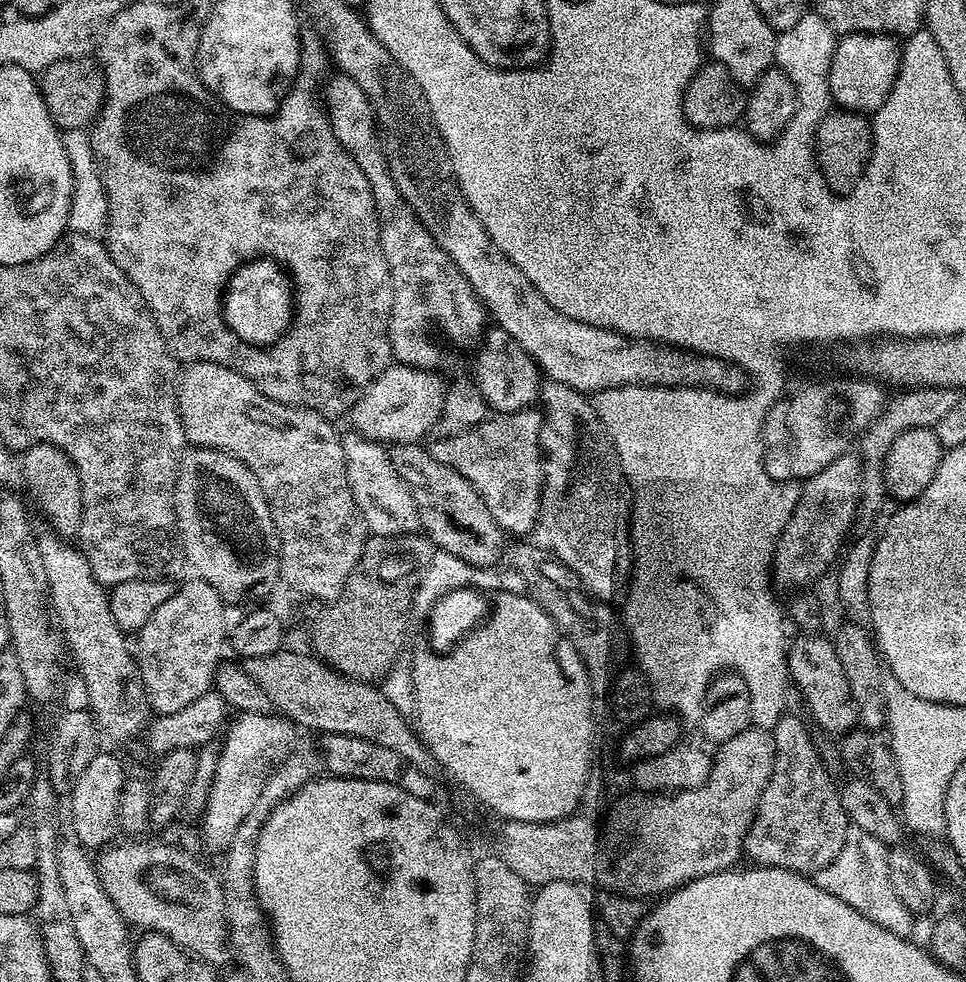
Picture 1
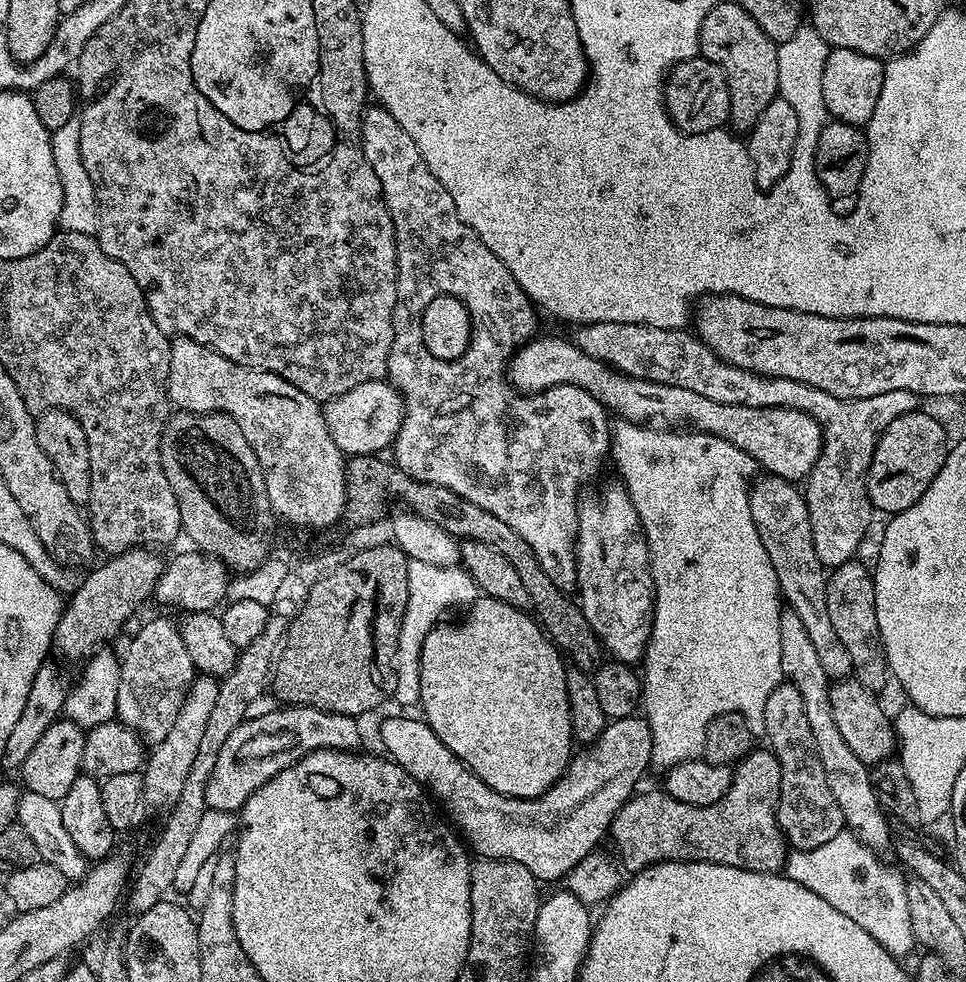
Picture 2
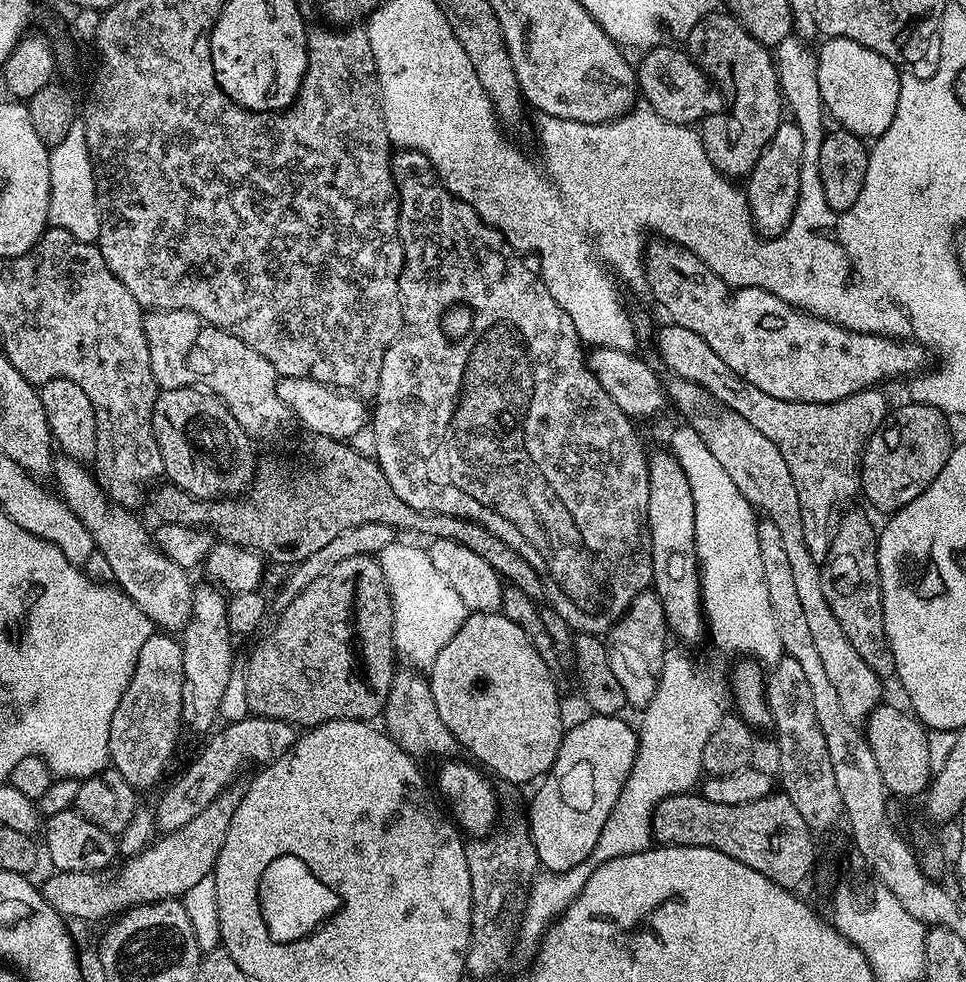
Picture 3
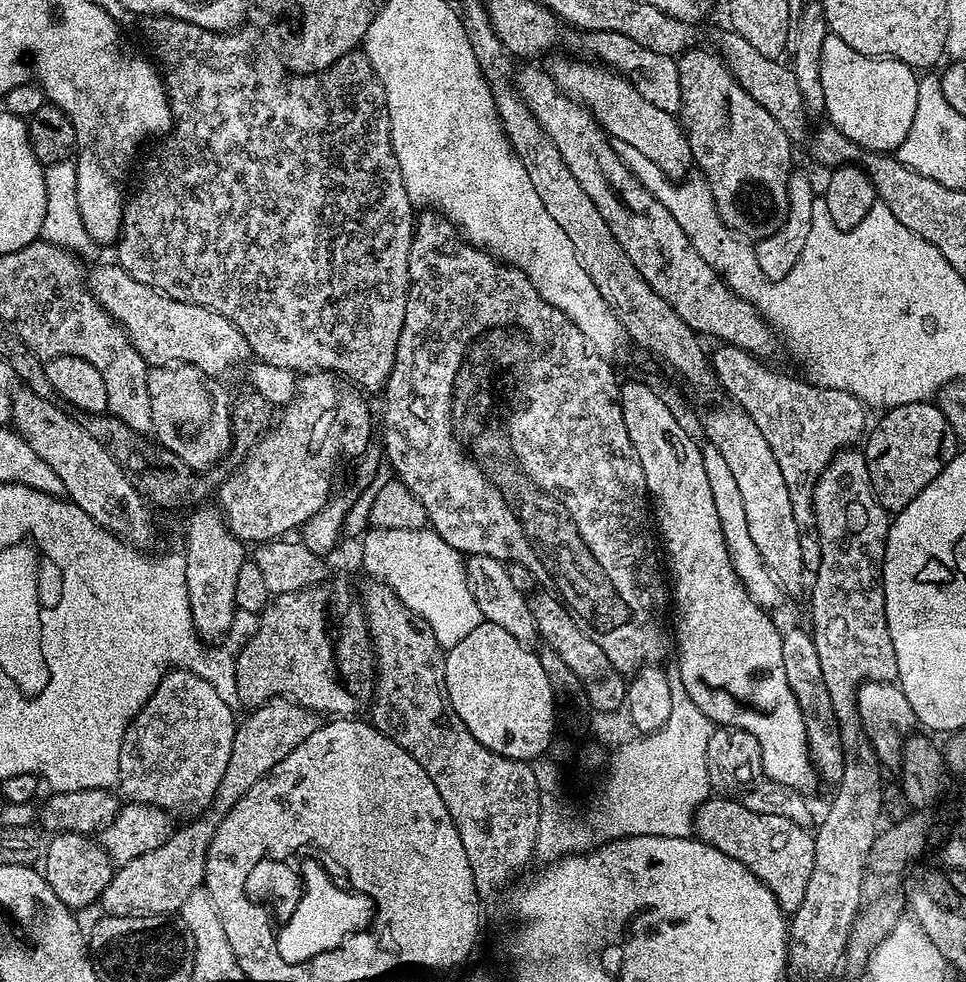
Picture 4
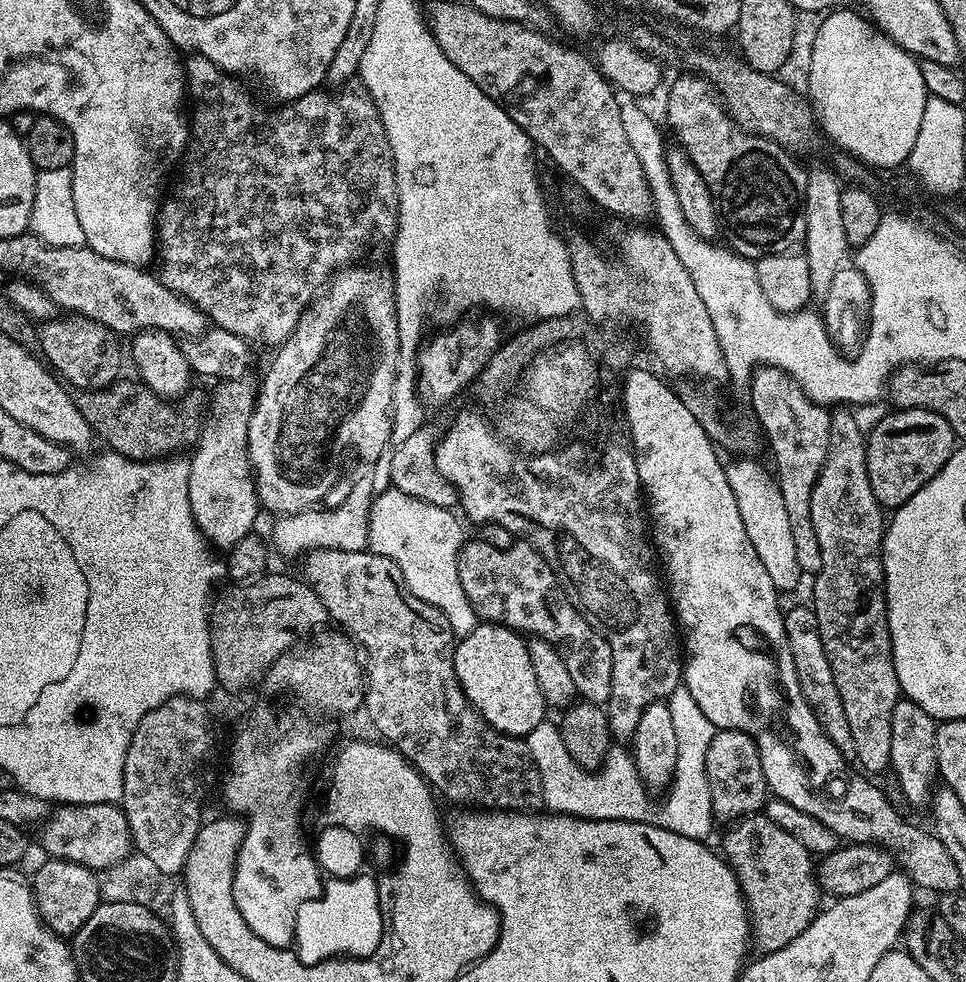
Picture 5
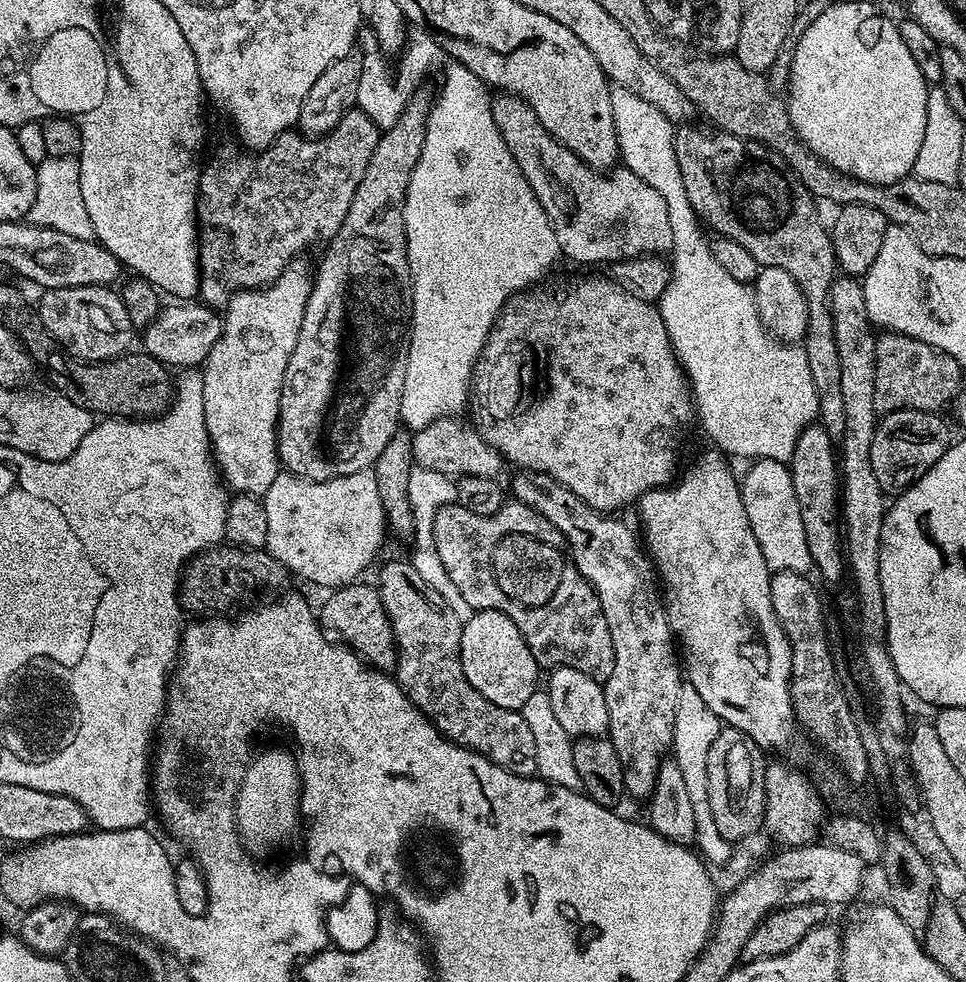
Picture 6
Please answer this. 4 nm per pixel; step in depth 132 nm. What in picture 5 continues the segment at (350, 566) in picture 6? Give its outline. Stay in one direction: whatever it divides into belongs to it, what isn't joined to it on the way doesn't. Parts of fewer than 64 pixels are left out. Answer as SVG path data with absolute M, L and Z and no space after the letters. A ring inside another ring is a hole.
M364 474L352 484L348 497L337 508L321 510L305 510L293 512L279 517L280 520L272 528L271 543L284 556L300 556L311 554L318 548L341 548L347 552L362 552L368 547L368 519L372 513L372 477Z

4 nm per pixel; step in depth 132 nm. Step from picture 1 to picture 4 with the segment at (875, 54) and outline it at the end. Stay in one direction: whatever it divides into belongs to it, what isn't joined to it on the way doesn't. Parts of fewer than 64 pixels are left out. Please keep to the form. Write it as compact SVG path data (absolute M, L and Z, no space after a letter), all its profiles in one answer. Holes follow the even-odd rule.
M831 34L822 42L822 90L826 94L827 123L871 152L895 153L906 134L910 134L914 110L918 110L919 85L917 73L900 60L867 56Z

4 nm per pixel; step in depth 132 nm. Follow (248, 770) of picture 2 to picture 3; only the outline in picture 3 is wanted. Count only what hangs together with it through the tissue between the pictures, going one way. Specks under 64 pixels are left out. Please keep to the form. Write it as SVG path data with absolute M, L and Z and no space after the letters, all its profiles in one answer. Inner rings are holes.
M251 714L242 722L225 723L223 727L221 732L213 731L207 737L209 740L197 754L196 761L165 790L160 801L154 804L156 827L161 833L173 832L186 826L186 822L191 822L201 810L206 810L206 806L210 806L210 802L214 802L220 792L237 783L236 775L243 768L248 768L251 764L271 764L283 752L290 750L298 735L295 724Z

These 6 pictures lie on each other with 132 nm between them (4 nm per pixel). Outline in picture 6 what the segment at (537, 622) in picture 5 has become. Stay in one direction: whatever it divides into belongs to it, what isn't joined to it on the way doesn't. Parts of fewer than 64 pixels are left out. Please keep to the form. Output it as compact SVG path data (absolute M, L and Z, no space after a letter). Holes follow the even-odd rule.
M505 502L493 516L482 516L466 510L460 504L448 504L437 511L433 522L434 547L438 550L438 558L442 558L442 566L446 566L446 574L450 574L450 582L458 586L462 598L470 602L470 606L477 612L482 610L498 610L518 626L526 646L530 646L530 654L534 654L536 663L541 669L551 670L554 668L569 668L570 670L582 670L582 674L590 674L600 684L605 684L614 670L614 642L610 634L610 626L606 626L606 618L602 614L602 606L598 602L596 592L588 585L584 575L579 572L576 565L572 563L569 553L566 551L564 535L558 531L552 523L542 514L538 514L530 506L519 502Z

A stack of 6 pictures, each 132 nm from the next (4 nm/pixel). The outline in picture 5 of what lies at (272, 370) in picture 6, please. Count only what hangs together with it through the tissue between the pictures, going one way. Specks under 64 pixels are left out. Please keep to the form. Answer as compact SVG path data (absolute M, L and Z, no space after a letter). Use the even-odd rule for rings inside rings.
M247 379L225 380L210 396L212 424L199 429L196 453L188 466L188 493L194 522L213 549L233 548L242 538L253 535L256 515L262 512L256 493L256 477L248 460L248 427L256 409L257 393Z

